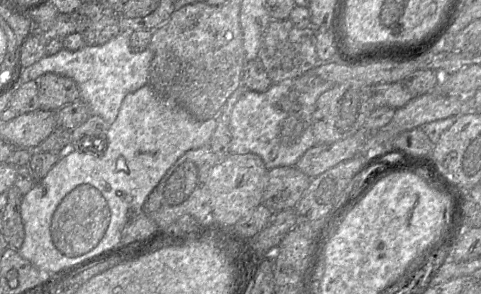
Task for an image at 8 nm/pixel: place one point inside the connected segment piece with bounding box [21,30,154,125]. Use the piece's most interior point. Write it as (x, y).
(105, 74)

